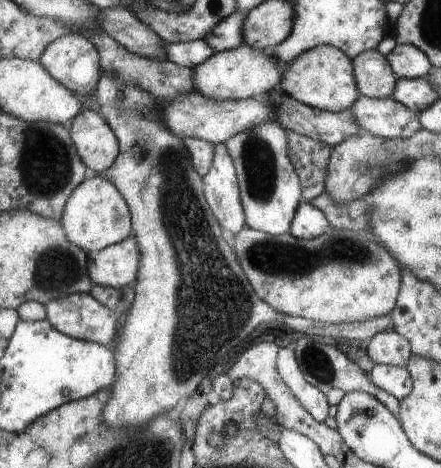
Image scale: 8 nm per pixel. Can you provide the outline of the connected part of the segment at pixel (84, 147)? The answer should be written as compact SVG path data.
M84 109L68 123L82 162L93 172L110 168L120 152L116 132L103 115Z

